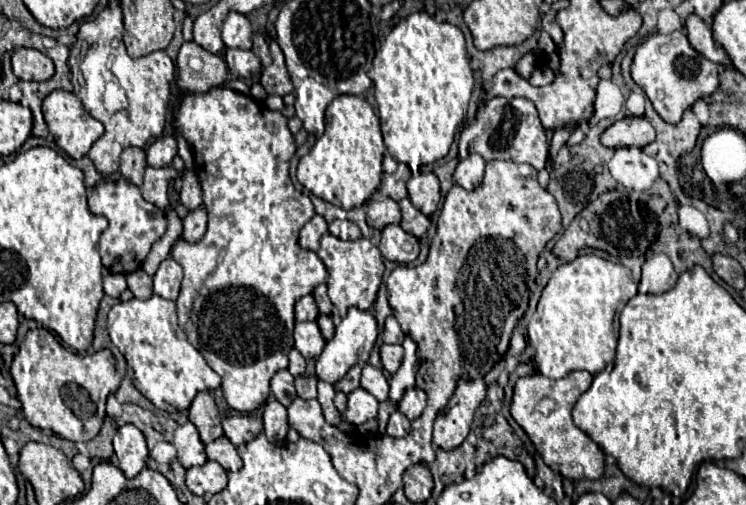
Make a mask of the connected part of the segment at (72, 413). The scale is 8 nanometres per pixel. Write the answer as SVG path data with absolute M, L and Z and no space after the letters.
M36 328L26 334L20 352L12 360L10 374L18 390L24 418L32 426L52 430L72 442L88 442L100 432L106 416L106 398L118 390L122 380L110 350L80 356L66 350L46 328Z

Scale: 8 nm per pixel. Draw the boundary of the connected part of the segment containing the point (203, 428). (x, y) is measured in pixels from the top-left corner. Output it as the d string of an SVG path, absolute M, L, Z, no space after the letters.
M208 392L196 394L188 412L190 412L190 422L198 428L200 440L204 444L208 444L208 442L212 442L224 434L218 408L216 408L216 404Z

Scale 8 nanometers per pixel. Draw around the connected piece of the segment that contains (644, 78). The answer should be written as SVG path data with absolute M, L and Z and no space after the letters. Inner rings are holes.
M676 30L668 36L654 34L640 44L632 62L632 78L646 92L660 118L670 124L678 124L684 110L688 110L696 100L710 96L718 88L716 64L700 56L690 46L684 30Z

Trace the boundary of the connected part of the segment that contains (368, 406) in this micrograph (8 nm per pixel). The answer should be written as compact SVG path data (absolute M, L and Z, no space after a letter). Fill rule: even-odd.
M358 388L352 394L348 394L348 408L344 414L346 422L360 426L366 420L376 418L376 414L378 414L378 400L370 392L364 392L364 388Z

